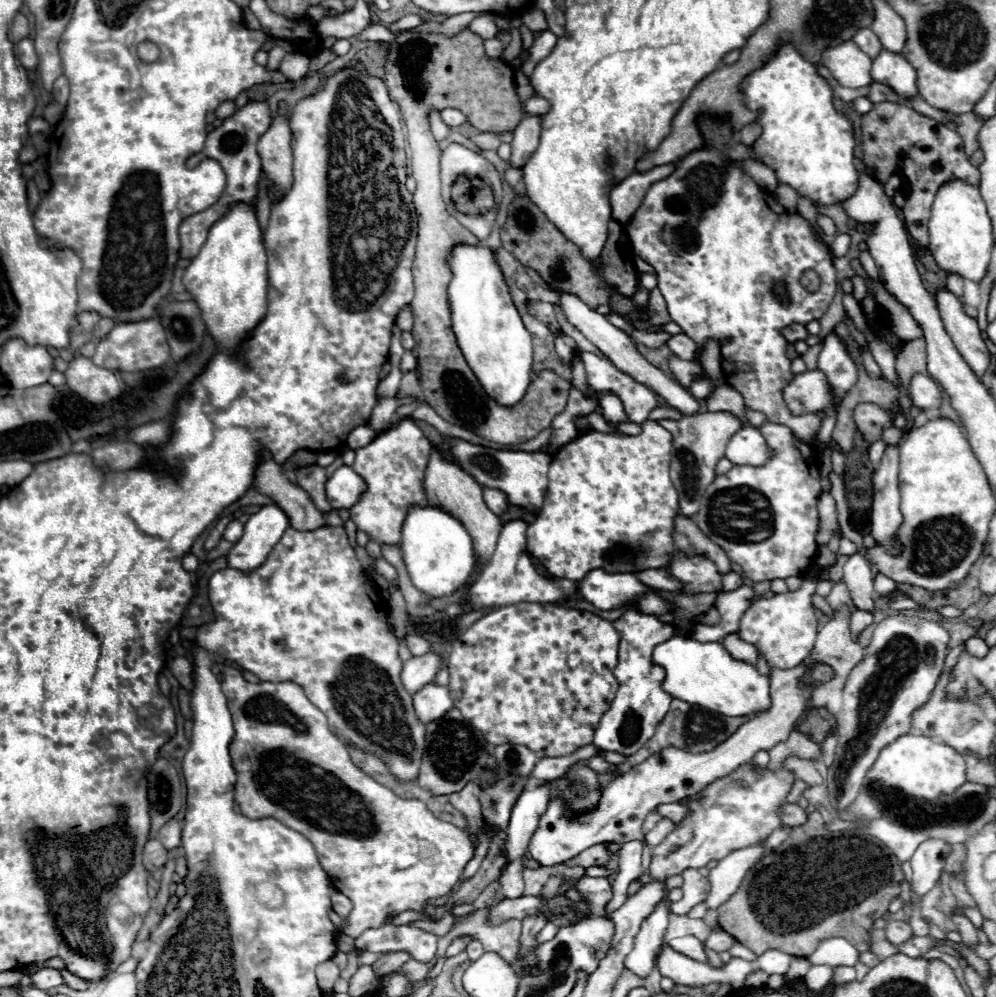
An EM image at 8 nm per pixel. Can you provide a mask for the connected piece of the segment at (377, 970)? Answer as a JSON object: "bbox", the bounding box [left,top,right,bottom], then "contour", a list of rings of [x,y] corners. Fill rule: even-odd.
{"bbox":[372,952,410,976],"contour":[[[390,952],[390,954],[384,954],[378,962],[374,962],[372,970],[376,976],[386,976],[390,972],[396,972],[408,958],[410,958],[410,954],[406,954],[406,952]]]}

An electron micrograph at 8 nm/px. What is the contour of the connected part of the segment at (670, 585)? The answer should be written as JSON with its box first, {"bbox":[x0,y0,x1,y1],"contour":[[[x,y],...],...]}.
{"bbox":[636,568,684,592],"contour":[[[658,568],[658,570],[644,570],[636,574],[638,580],[642,580],[644,584],[648,584],[650,588],[656,590],[666,590],[666,592],[682,592],[684,584],[680,580],[676,580],[668,570]]]}

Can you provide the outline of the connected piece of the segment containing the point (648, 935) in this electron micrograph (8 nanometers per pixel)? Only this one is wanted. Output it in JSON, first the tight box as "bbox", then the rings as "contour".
{"bbox":[626,898,668,978],"contour":[[[666,898],[660,900],[650,916],[642,922],[642,928],[636,936],[634,950],[626,956],[626,968],[632,970],[634,974],[646,978],[656,962],[656,952],[660,952],[664,944],[664,934],[668,928],[668,908],[666,908]]]}

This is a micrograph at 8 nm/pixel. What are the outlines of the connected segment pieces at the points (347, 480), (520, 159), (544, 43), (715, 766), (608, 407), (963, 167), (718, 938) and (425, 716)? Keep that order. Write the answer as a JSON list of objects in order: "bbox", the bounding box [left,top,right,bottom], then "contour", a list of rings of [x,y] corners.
[{"bbox":[326,466,364,510],"contour":[[[348,466],[338,468],[328,480],[326,480],[326,496],[334,510],[350,508],[360,498],[360,492],[364,492],[364,480],[356,476],[356,472]]]},{"bbox":[510,116,540,168],"contour":[[[524,116],[522,122],[514,130],[512,156],[510,156],[512,168],[522,168],[528,162],[528,158],[538,148],[538,138],[540,138],[540,118]]]},{"bbox":[522,30,556,76],"contour":[[[544,30],[536,40],[534,40],[534,44],[532,44],[532,48],[530,48],[530,58],[522,64],[522,74],[524,76],[530,76],[532,74],[532,70],[534,70],[534,66],[552,50],[552,44],[556,44],[556,36],[550,32],[550,30]]]},{"bbox":[528,666,810,866],"contour":[[[796,666],[790,670],[772,668],[770,674],[770,708],[756,712],[748,722],[744,722],[728,740],[718,744],[710,752],[692,754],[680,748],[664,748],[642,764],[634,766],[630,772],[616,776],[606,786],[600,788],[600,800],[594,810],[580,812],[580,814],[566,814],[564,812],[564,798],[554,798],[548,804],[548,810],[540,818],[538,830],[534,832],[528,852],[536,858],[542,866],[556,866],[564,860],[580,854],[582,850],[602,844],[602,842],[618,842],[624,844],[628,840],[644,840],[642,822],[644,818],[656,808],[656,804],[664,802],[680,802],[684,796],[700,794],[708,784],[718,778],[728,776],[742,764],[750,764],[752,756],[758,750],[770,750],[774,744],[784,742],[792,732],[796,720],[804,714],[810,690],[798,688],[798,680],[802,678],[804,668]]]},{"bbox":[598,394,628,424],"contour":[[[598,394],[598,398],[600,398],[602,416],[604,416],[608,422],[612,422],[612,424],[616,424],[616,422],[628,422],[628,418],[624,416],[624,406],[620,404],[620,400],[616,400],[616,396],[612,396],[612,394],[600,396],[600,394]]]},{"bbox":[862,102,980,246],"contour":[[[880,102],[868,114],[864,114],[862,150],[864,160],[874,168],[874,176],[878,182],[884,184],[894,172],[900,172],[910,182],[910,194],[904,204],[904,218],[908,232],[918,246],[928,244],[930,206],[940,184],[954,178],[968,180],[968,184],[980,184],[980,172],[976,166],[970,164],[968,156],[964,154],[962,138],[944,124],[918,114],[908,104]]]},{"bbox":[704,932,734,952],"contour":[[[712,932],[712,934],[708,936],[708,940],[704,942],[706,948],[716,950],[716,952],[728,950],[732,944],[734,944],[734,938],[732,938],[728,932]]]},{"bbox":[414,682,452,724],"contour":[[[430,682],[420,692],[414,694],[414,710],[418,720],[424,724],[440,720],[450,708],[452,708],[452,698],[446,686]]]}]

